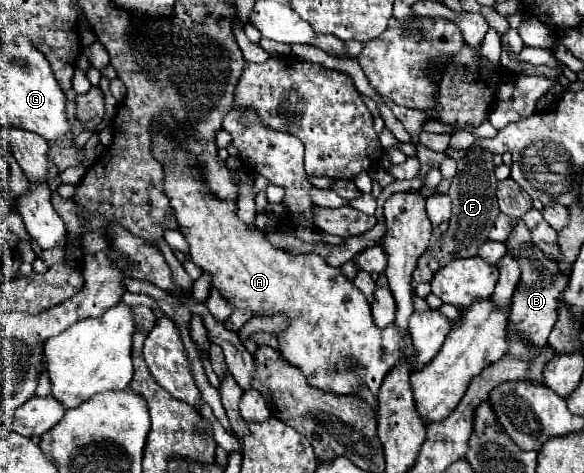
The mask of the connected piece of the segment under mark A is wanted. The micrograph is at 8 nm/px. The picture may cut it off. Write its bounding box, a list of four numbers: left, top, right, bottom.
[152,131,412,395]

